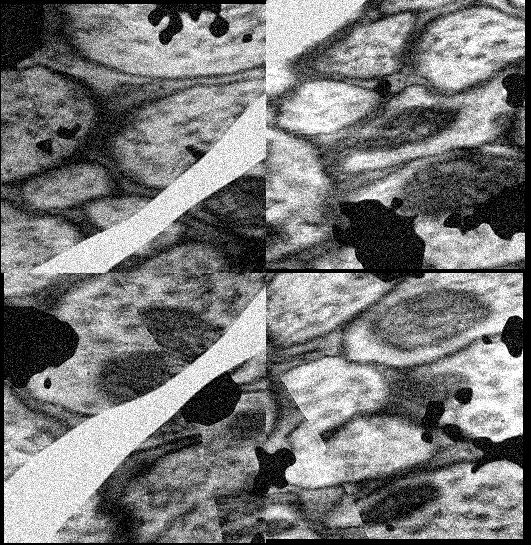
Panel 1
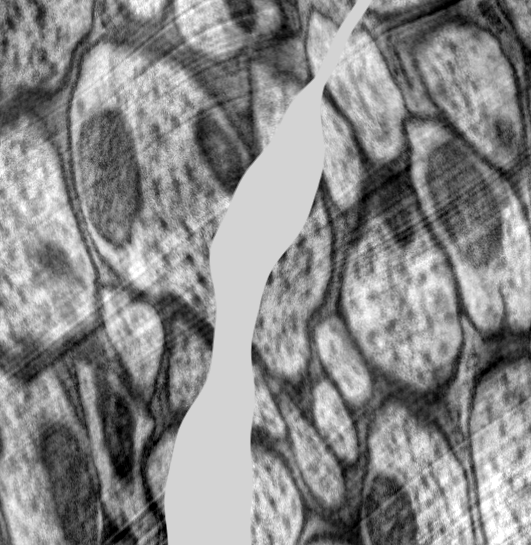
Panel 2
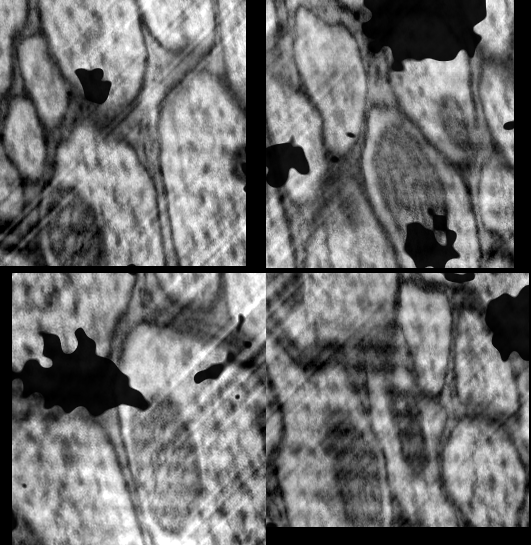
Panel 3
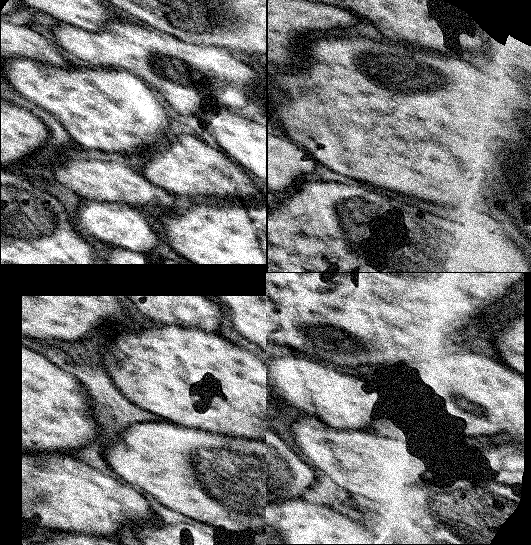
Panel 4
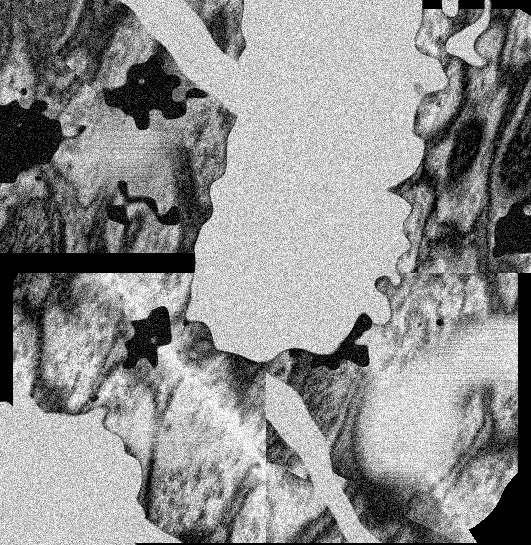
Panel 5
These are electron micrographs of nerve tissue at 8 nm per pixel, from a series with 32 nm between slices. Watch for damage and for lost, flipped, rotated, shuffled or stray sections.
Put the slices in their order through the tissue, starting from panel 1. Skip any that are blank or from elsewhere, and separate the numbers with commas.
1, 2, 3, 4, 5

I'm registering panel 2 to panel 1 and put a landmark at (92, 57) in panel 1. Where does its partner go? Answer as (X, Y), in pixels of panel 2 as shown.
(478, 387)

